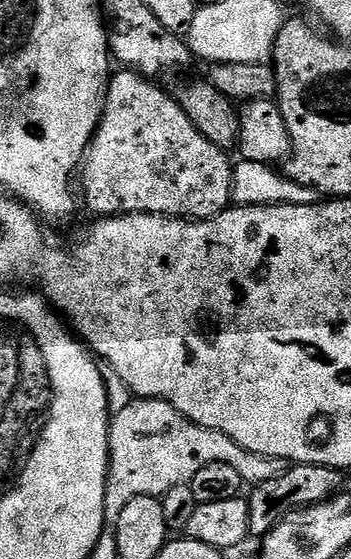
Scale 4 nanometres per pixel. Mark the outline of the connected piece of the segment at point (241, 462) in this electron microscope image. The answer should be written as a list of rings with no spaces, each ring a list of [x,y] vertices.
[[[137,398],[129,402],[123,412],[112,415],[109,424],[109,475],[103,487],[106,525],[116,525],[119,514],[135,496],[160,498],[171,488],[187,486],[199,468],[213,463],[230,465],[239,472],[242,483],[253,486],[283,476],[291,465],[282,458],[259,456],[247,452],[247,448],[239,448],[225,433],[195,424],[158,398]]]

